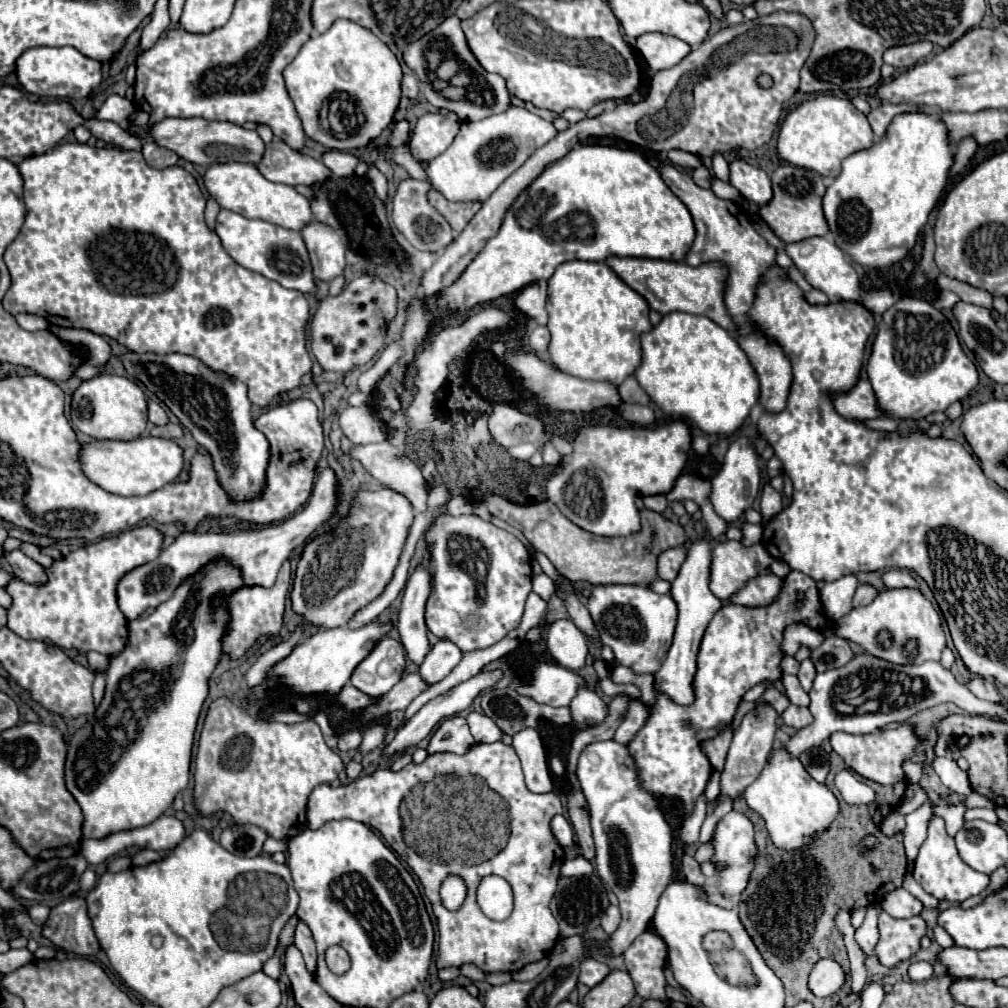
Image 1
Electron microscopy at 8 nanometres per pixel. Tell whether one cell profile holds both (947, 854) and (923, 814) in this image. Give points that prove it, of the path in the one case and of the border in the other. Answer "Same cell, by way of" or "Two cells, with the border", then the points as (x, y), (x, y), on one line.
Two cells, with the border (910, 873), (915, 865), (920, 846), (926, 840), (927, 828), (933, 816)

